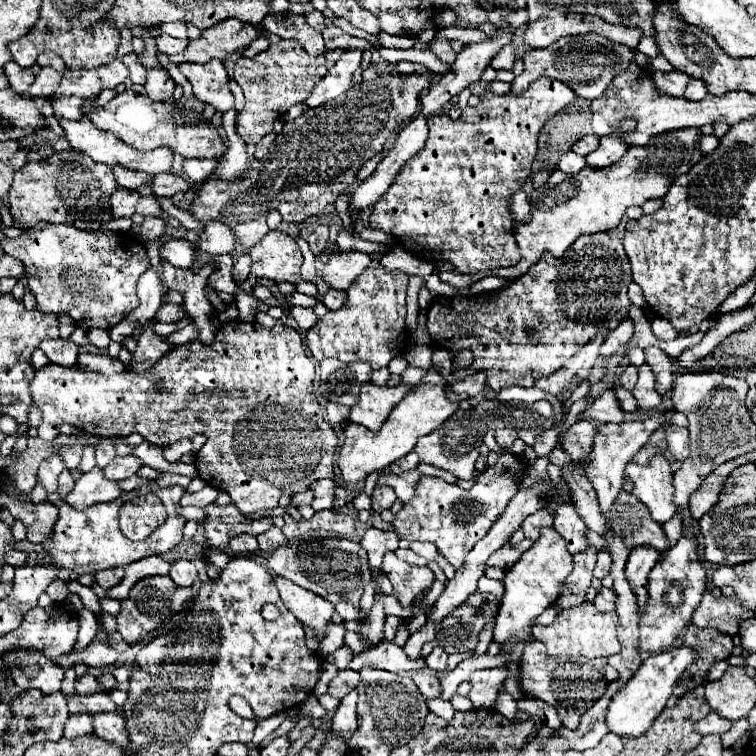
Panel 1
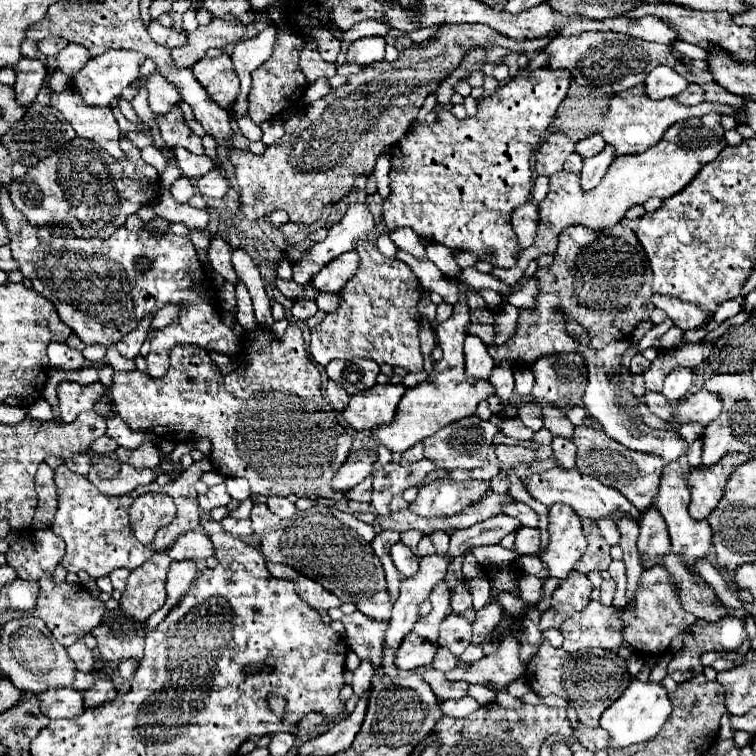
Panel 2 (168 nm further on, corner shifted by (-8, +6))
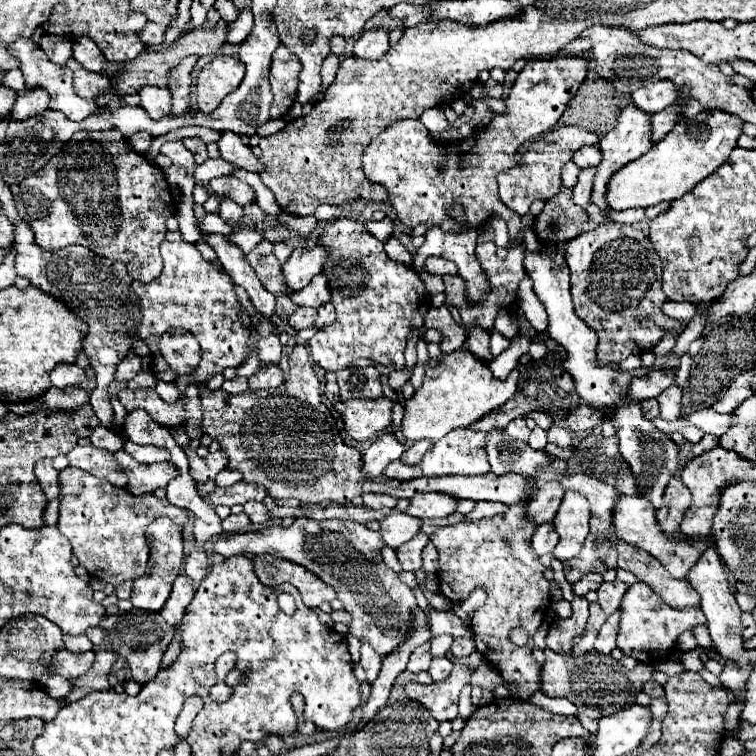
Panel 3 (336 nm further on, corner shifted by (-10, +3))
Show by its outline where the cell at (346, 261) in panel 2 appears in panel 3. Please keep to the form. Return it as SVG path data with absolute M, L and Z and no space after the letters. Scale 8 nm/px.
M325 273L315 275L307 287L291 293L289 299L297 307L319 307L323 303L329 303L331 293L329 293L329 285L327 285L327 275Z

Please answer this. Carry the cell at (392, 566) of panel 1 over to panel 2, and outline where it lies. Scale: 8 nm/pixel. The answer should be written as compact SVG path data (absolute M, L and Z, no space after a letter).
M397 542L391 546L391 558L393 558L393 564L397 566L397 570L409 578L409 576L415 576L417 574L417 564L419 564L419 558L411 552L409 546L405 546L403 542Z

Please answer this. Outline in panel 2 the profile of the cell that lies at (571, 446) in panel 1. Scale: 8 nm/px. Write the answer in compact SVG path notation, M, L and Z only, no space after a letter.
M545 406L543 408L543 424L545 424L547 430L551 430L553 436L573 438L575 426L571 424L571 420L557 406Z

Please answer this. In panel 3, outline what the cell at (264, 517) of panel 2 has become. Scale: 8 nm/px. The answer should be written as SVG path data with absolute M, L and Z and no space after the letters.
M247 501L243 505L243 511L249 515L253 523L267 523L267 507L257 501Z

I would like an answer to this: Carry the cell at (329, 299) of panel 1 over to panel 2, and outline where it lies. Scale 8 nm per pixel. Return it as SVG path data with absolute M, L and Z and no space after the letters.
M321 292L319 296L317 296L317 300L315 300L315 304L319 306L319 310L323 310L323 312L333 312L337 306L339 306L339 294L331 294L331 292Z

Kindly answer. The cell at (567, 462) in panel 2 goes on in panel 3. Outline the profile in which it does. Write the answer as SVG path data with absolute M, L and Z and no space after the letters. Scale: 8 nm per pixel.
M555 423L547 429L547 437L549 437L549 443L559 445L561 449L565 449L565 447L569 447L569 445L571 445L571 437L569 437L567 429L563 429L563 427L555 425Z

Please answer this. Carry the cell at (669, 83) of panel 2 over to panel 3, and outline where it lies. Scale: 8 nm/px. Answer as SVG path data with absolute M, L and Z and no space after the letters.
M649 81L633 95L633 103L645 113L657 113L675 101L675 85L671 81Z

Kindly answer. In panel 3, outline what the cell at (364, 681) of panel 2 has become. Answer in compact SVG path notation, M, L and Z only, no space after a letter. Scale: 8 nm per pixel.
M361 643L361 661L359 663L367 671L367 681L373 681L379 675L381 655L377 651L373 651L373 647L369 643Z

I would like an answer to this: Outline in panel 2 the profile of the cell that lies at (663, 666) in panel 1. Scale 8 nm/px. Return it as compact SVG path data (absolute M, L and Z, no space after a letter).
M633 678L631 684L625 688L625 692L603 712L601 716L601 728L605 728L611 734L611 746L625 748L629 744L647 742L653 736L657 736L667 722L671 712L671 700L669 690L661 682L643 682Z

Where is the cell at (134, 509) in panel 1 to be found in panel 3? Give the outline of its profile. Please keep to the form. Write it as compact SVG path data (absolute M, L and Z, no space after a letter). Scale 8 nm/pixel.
M159 517L155 519L149 529L147 529L147 543L151 549L151 561L147 567L147 573L135 581L133 593L131 593L131 603L133 607L147 609L147 611L159 611L165 601L169 599L171 585L181 573L181 561L183 561L183 529L175 527L171 519Z

